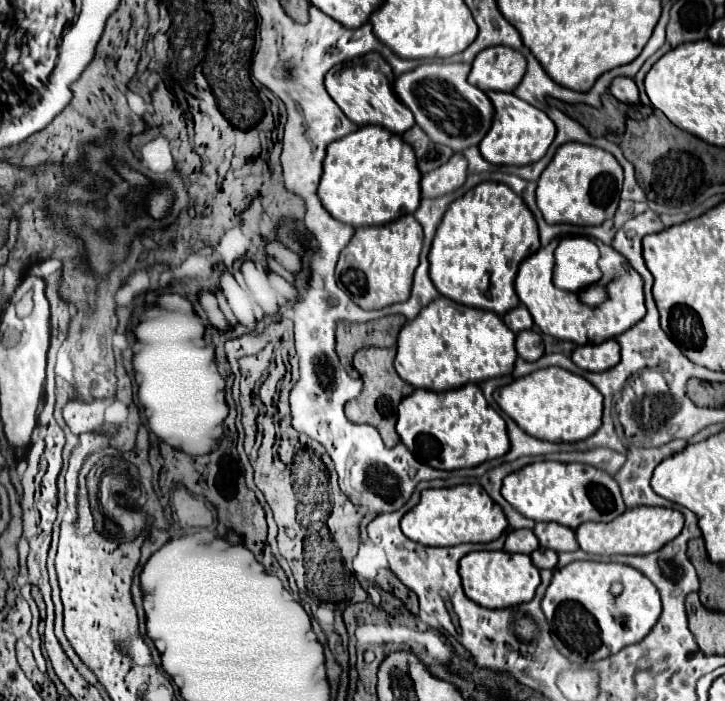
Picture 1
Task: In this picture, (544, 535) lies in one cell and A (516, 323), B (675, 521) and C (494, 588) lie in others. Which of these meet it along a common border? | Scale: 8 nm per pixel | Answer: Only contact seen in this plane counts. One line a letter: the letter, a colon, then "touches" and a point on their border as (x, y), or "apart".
A: apart
B: touches (576, 539)
C: apart

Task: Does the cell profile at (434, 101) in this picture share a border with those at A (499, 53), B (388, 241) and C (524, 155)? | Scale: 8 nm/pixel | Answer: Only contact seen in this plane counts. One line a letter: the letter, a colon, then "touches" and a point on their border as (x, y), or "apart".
A: touches (476, 86)
B: apart
C: touches (492, 117)

